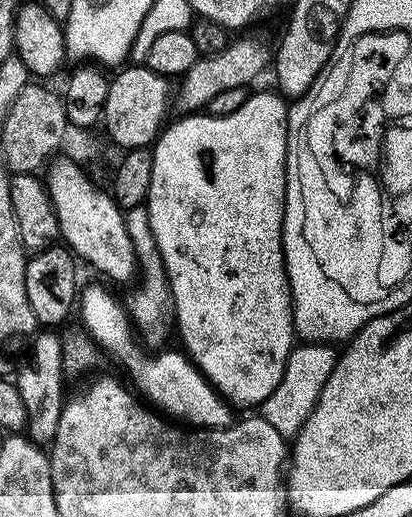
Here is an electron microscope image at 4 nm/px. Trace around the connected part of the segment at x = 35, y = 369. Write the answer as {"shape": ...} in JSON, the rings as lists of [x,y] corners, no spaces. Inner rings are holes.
{"shape":[[[42,329],[29,340],[30,356],[26,364],[18,371],[16,382],[20,389],[20,398],[28,409],[28,425],[25,434],[33,443],[49,445],[56,437],[56,429],[60,429],[60,413],[62,404],[68,398],[66,379],[68,372],[62,356],[63,336],[54,329]]]}

